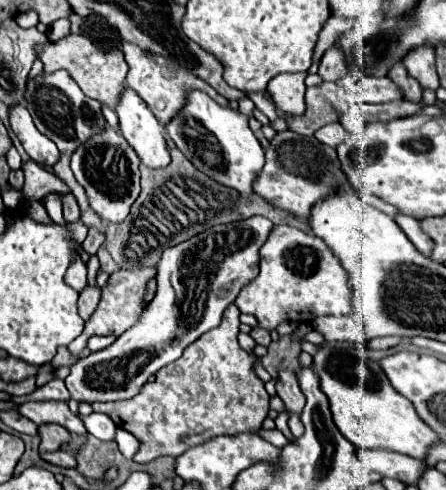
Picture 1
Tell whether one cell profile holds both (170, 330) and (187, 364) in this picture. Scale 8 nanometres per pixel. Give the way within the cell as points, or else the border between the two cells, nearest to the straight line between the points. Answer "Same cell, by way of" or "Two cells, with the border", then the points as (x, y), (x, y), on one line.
Two cells, with the border (155, 376), (162, 367), (177, 361), (182, 356), (184, 349), (187, 349), (188, 345), (191, 345), (198, 337), (203, 336), (210, 329), (214, 329)

